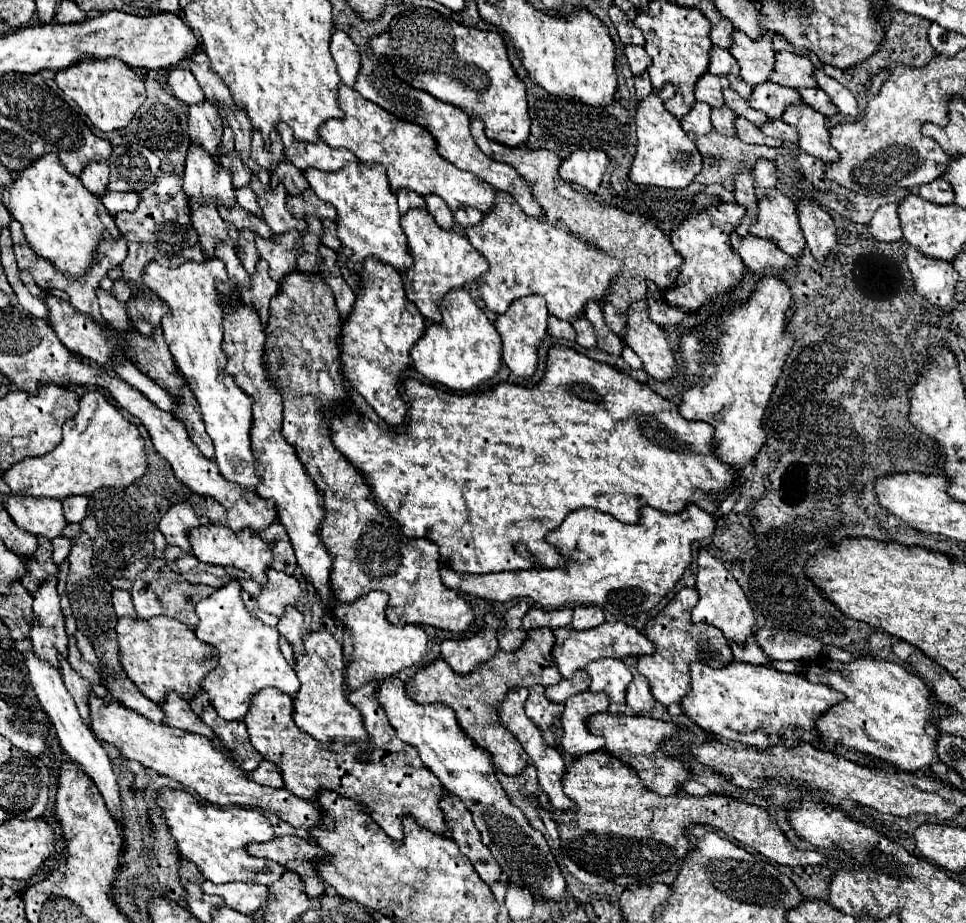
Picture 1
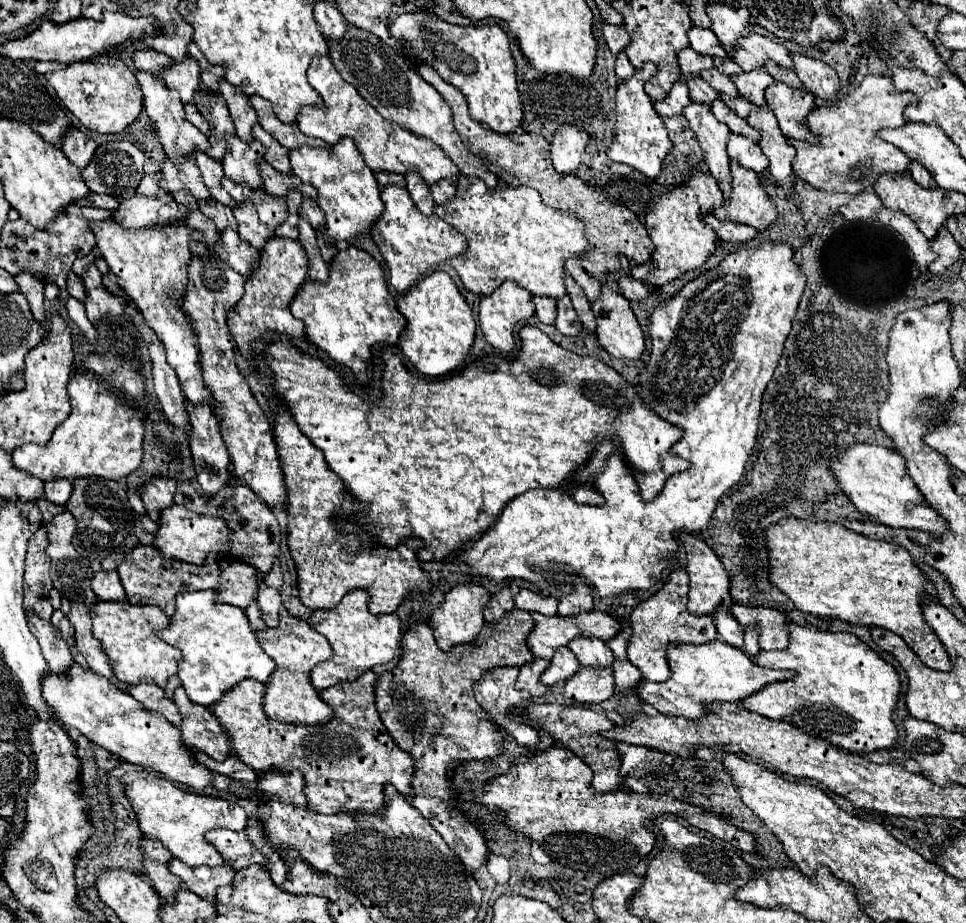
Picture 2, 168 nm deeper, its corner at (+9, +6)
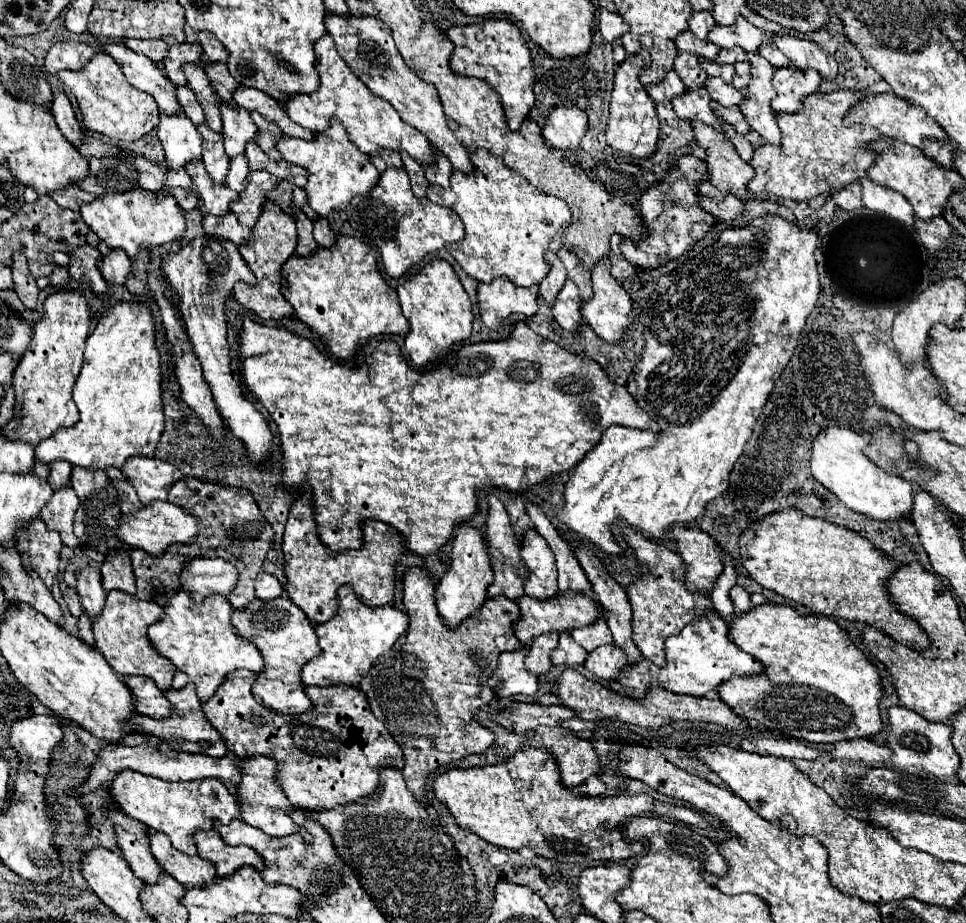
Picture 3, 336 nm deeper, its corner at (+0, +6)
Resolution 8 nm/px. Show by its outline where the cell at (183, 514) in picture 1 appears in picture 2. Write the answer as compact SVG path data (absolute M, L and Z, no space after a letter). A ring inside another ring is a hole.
M152 476L150 482L138 488L138 494L144 502L146 514L158 522L158 514L162 508L174 504L174 492L176 492L176 480L172 478L156 478Z

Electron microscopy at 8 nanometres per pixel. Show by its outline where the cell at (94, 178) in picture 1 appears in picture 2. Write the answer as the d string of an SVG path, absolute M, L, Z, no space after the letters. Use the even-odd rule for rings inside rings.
M74 126L66 130L62 138L62 152L72 164L76 164L78 168L84 168L90 162L90 156L94 154L94 150L96 150L96 142L88 138L84 132L80 132Z

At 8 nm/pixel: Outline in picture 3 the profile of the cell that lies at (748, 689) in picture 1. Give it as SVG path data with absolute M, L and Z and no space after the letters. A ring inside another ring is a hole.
M711 612L699 620L689 622L681 630L681 634L667 638L665 654L667 654L667 668L657 668L649 660L643 660L635 666L629 666L629 672L627 668L623 670L623 674L619 676L619 682L625 688L627 696L643 700L651 684L657 684L675 694L705 696L707 692L717 690L723 682L727 682L733 676L745 678L745 676L765 674L763 664L759 664L751 654L745 654L735 646L735 642L729 638L727 622L717 612Z

